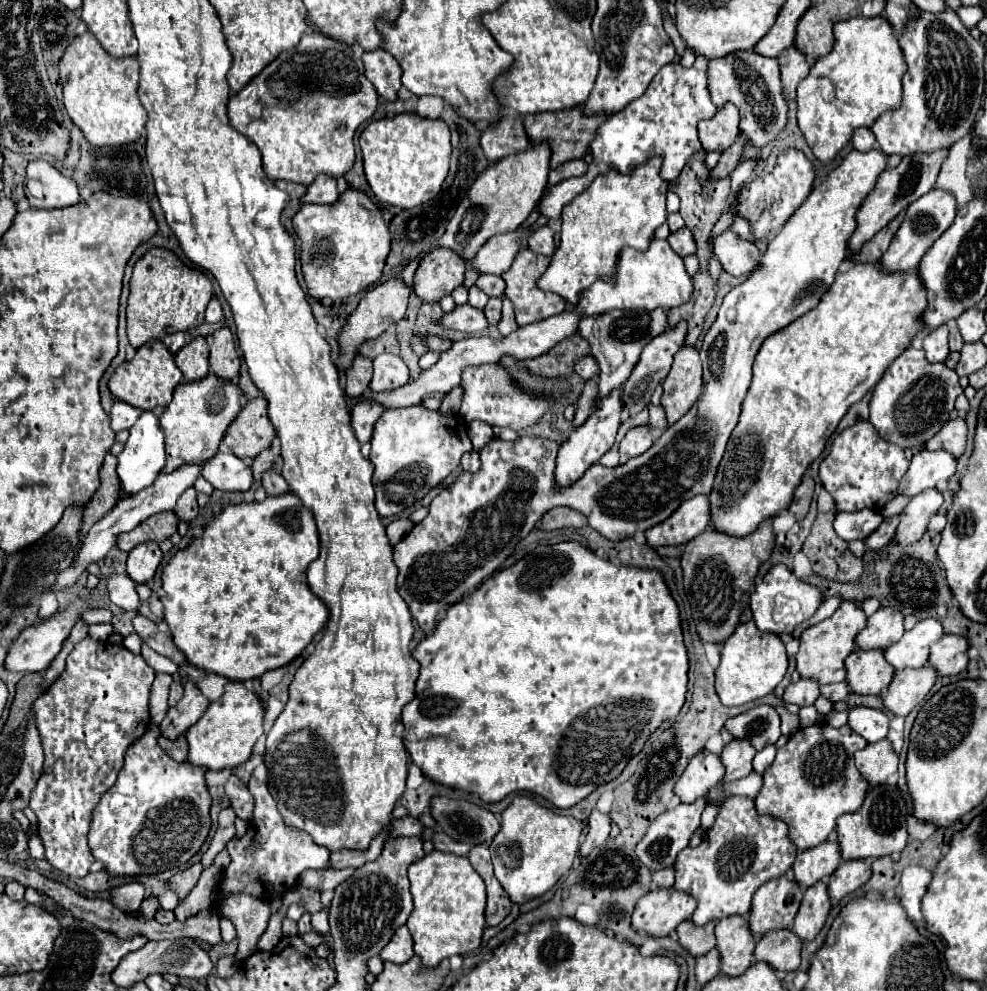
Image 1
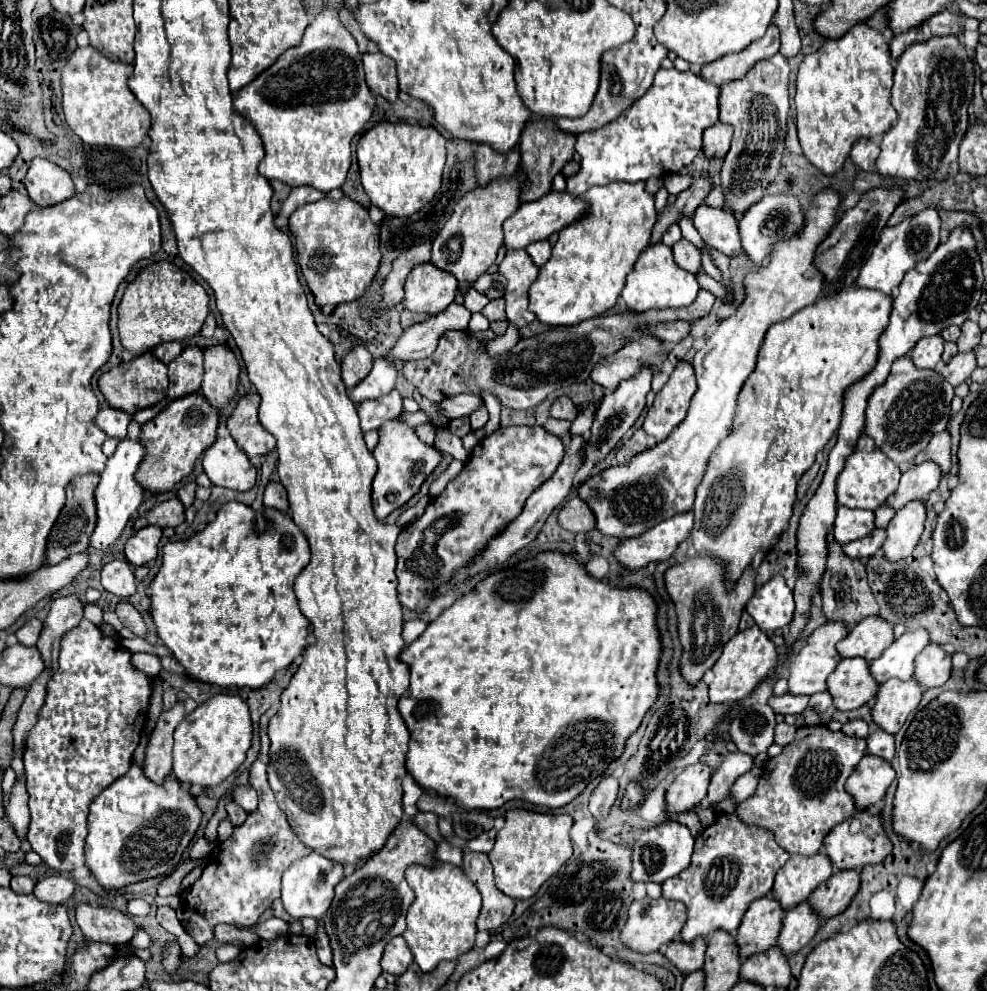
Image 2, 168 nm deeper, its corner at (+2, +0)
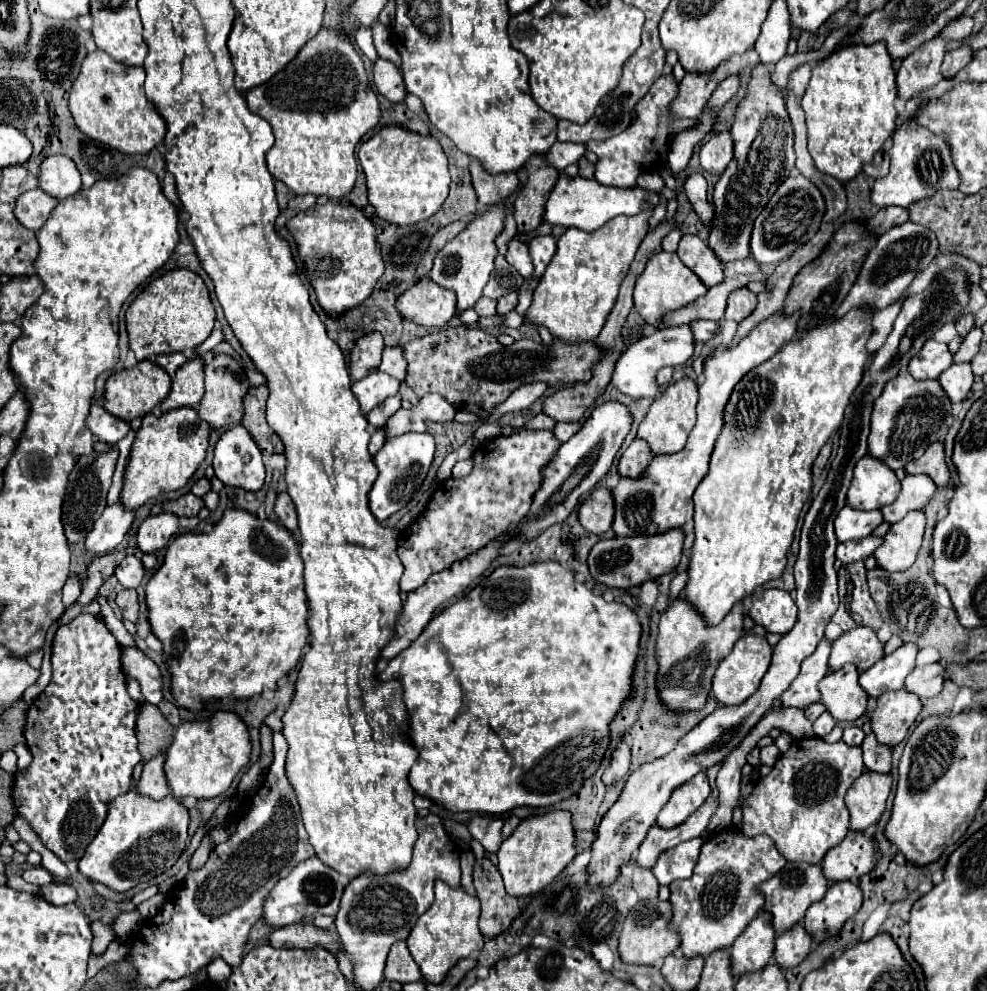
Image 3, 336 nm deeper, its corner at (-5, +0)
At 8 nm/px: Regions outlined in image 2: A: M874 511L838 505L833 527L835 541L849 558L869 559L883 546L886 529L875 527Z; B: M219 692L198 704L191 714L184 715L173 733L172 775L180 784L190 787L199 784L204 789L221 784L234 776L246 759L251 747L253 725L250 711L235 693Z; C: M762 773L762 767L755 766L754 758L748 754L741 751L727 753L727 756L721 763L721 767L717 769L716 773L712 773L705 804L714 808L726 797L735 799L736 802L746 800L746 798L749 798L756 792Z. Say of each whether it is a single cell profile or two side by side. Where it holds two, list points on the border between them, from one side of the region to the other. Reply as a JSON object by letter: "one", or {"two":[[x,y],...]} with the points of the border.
{"A":{"two":[[876,527],[862,537],[841,544]]},"B":"one","C":{"two":[[753,764],[730,788],[728,796]]}}

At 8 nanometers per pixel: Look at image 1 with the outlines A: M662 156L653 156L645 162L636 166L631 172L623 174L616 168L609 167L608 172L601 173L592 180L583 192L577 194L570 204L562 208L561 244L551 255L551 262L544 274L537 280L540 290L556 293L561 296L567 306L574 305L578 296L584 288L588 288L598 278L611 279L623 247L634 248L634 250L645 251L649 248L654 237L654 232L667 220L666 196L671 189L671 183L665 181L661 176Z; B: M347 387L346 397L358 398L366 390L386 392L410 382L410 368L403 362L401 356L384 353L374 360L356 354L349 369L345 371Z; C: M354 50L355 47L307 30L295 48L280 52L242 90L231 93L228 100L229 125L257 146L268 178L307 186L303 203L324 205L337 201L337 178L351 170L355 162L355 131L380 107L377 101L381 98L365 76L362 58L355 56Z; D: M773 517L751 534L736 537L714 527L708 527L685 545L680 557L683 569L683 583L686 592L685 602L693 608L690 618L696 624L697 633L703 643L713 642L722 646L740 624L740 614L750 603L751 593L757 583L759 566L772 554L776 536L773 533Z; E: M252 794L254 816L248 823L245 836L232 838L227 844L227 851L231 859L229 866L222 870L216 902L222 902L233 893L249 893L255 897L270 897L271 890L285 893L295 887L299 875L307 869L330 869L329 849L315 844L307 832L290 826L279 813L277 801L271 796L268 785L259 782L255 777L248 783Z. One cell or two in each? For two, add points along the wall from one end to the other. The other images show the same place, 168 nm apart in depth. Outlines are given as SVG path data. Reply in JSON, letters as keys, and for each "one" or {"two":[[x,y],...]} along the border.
{"A":"one","B":{"two":[[372,360],[373,371],[368,384],[369,388]]},"C":{"two":[[336,178],[333,175],[321,173],[308,187]]},"D":"one","E":"one"}

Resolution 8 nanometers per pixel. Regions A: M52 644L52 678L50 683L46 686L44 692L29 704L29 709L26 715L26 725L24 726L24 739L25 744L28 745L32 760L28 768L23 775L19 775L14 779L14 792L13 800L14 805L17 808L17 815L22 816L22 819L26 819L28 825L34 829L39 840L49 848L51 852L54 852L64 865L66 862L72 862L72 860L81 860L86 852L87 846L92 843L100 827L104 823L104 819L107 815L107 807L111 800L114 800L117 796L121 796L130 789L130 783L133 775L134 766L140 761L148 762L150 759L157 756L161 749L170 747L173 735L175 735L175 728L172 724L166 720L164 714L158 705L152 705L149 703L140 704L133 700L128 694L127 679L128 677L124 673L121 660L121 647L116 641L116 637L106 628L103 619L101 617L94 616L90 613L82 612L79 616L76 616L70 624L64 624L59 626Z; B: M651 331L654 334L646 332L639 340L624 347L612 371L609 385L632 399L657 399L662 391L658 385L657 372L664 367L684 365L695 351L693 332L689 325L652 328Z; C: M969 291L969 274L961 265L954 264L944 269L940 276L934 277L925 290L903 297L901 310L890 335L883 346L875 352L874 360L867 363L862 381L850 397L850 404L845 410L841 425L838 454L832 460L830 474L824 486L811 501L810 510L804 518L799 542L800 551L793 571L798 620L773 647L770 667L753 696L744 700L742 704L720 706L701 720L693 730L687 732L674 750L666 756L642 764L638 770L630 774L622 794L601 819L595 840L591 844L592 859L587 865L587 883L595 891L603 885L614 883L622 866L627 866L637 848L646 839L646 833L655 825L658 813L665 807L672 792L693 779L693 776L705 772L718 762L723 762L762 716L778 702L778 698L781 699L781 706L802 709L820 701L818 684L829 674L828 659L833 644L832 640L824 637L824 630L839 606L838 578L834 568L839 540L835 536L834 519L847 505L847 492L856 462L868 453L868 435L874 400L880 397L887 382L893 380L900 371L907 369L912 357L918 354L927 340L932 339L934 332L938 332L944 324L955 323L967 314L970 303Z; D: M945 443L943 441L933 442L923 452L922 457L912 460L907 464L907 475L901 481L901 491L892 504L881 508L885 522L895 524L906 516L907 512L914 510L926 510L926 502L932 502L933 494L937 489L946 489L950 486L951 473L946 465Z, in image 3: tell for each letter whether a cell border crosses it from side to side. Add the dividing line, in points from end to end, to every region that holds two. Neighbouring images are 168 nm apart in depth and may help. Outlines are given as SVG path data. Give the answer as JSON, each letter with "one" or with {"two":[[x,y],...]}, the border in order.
{"A":{"two":[[142,704],[135,721],[137,749],[142,759]]},"B":"one","C":{"two":[[823,636],[817,642],[811,654],[800,664],[798,673],[779,696],[780,698]]},"D":{"two":[[907,474],[925,473],[939,488]]}}

